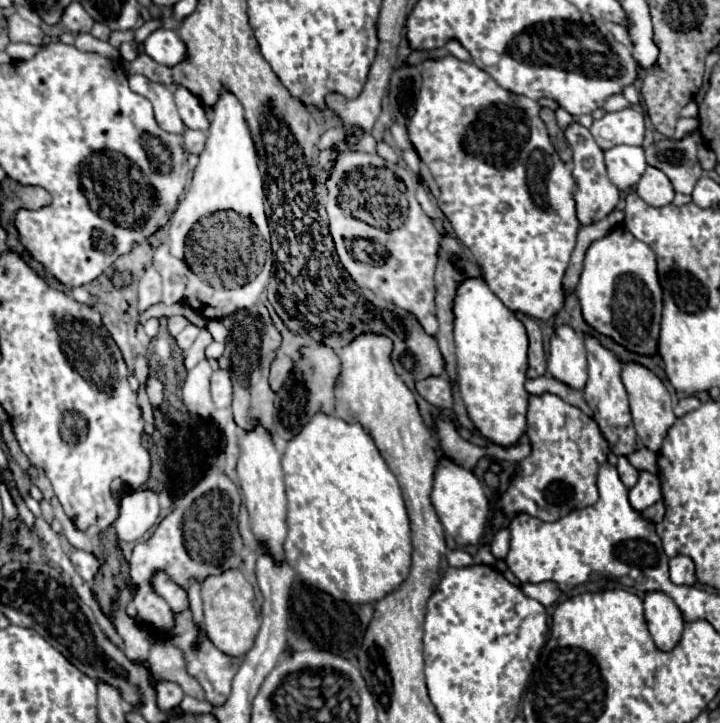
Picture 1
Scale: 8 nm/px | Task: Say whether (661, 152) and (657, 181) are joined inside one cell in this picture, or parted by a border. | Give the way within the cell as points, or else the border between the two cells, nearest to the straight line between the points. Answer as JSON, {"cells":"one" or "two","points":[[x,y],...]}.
{"cells":"two","points":[[649,165],[658,168],[658,170],[661,170],[668,176],[675,193]]}

